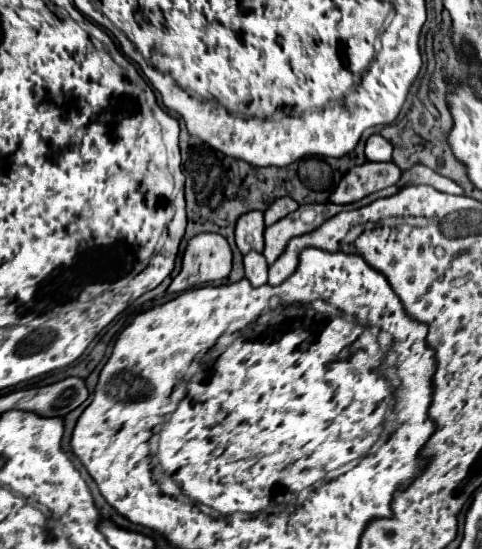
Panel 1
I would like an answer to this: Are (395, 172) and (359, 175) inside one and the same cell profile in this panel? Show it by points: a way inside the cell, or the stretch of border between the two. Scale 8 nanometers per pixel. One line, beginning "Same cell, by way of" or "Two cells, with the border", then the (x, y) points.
Same cell, by way of (371, 169)

